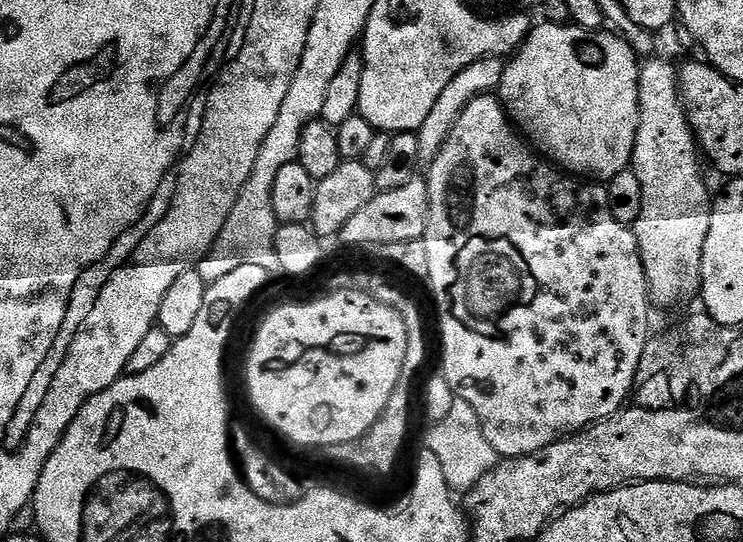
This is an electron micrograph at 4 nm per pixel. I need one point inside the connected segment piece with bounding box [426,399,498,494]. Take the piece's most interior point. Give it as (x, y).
(465, 454)

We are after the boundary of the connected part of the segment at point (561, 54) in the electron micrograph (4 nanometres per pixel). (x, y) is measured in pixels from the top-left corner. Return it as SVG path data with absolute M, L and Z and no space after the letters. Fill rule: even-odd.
M540 22L505 63L498 99L513 125L541 157L573 177L585 176L588 182L607 182L629 171L632 163L640 117L640 66L636 49L615 31L592 32L574 23Z

